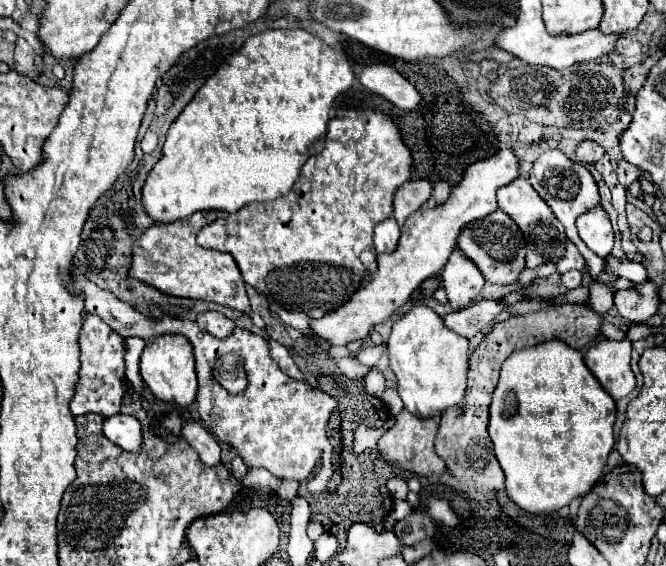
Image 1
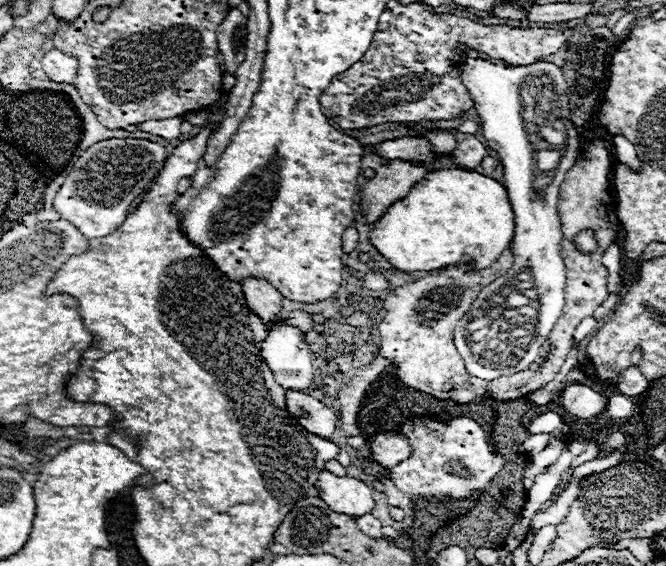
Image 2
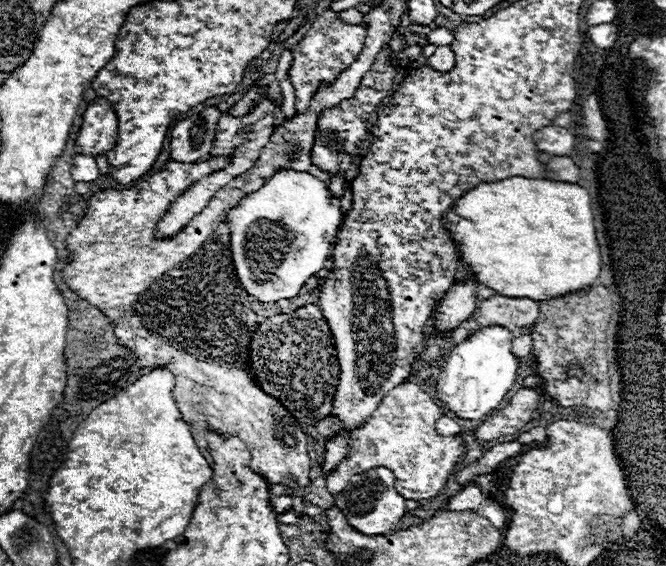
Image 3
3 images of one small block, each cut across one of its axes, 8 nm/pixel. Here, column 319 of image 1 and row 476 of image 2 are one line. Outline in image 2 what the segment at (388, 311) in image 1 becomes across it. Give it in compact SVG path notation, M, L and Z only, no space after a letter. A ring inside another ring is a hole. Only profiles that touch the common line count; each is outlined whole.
M322 470L314 486L318 488L318 496L328 504L328 508L350 518L370 514L376 506L376 500L372 498L372 488L352 476L340 478L330 474L328 470Z

